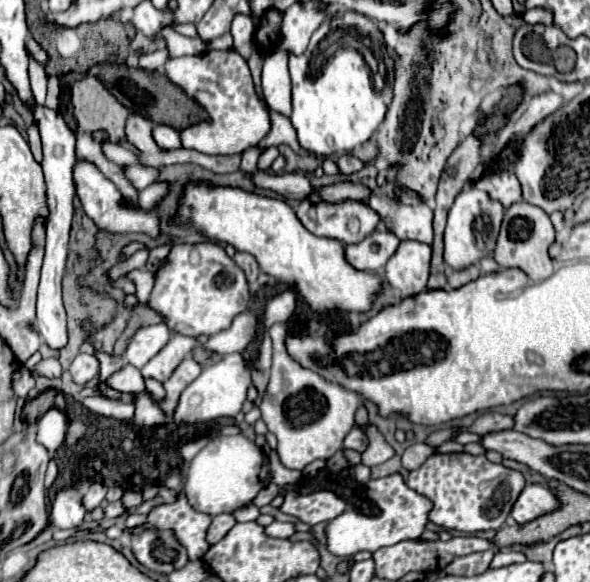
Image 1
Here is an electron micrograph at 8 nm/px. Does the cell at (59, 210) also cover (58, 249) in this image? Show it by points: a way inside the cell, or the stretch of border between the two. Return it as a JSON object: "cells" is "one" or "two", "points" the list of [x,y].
{"cells":"one","points":[[61,241]]}

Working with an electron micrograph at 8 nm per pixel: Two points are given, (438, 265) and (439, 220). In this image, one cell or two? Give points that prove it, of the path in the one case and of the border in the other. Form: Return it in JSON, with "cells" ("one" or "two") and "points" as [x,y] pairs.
{"cells":"one","points":[[438,243]]}

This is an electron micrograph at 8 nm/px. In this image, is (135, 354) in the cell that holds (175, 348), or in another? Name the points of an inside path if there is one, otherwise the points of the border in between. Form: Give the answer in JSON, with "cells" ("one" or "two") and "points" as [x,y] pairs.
{"cells":"two","points":[[140,370],[154,355],[157,355],[157,352],[164,348],[164,345],[170,340],[171,332]]}

